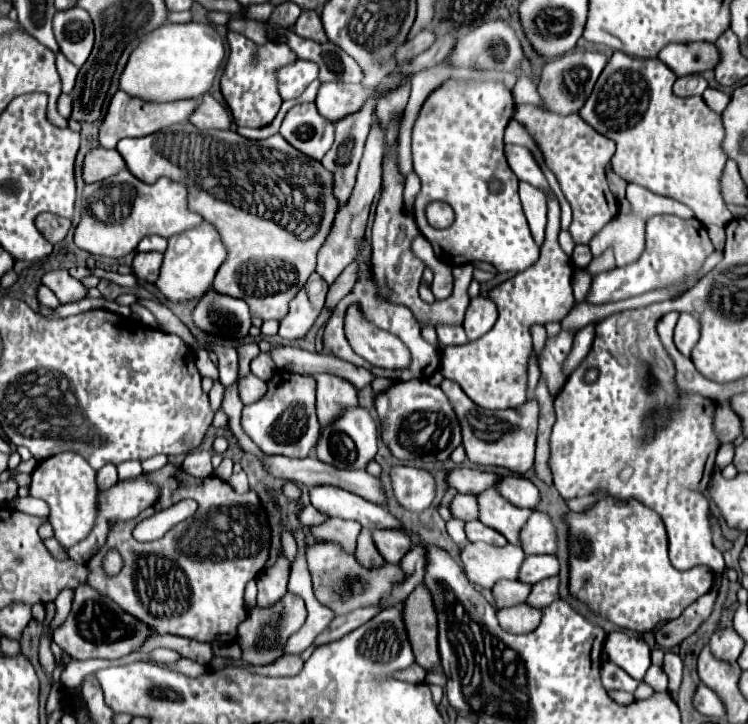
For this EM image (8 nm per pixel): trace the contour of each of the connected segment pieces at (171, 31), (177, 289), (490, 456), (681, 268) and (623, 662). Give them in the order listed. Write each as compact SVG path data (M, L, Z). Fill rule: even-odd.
M165 23L153 33L147 33L141 43L129 55L129 61L121 73L119 89L131 97L141 97L145 101L177 101L177 99L199 99L201 93L207 93L221 63L225 57L223 39L209 23Z
M203 221L199 227L189 229L181 235L175 235L169 239L169 247L163 255L161 273L155 281L155 285L173 303L197 301L197 297L201 297L201 293L205 293L205 289L211 289L213 277L215 277L217 269L221 267L221 263L225 261L225 257L227 257L227 251L221 243L217 229L213 229L213 225Z
M453 381L441 383L443 393L449 397L449 403L453 405L453 411L457 413L457 419L461 421L461 433L463 433L463 447L467 451L467 457L471 463L477 465L493 465L493 467L505 467L513 473L525 473L533 467L535 459L535 443L537 443L537 417L539 417L539 403L537 399L525 401L521 407L515 409L483 409L475 405L463 389Z
M653 215L645 221L645 237L647 243L639 261L625 267L615 267L611 271L593 277L587 303L599 305L609 301L621 301L635 295L643 295L647 291L669 289L669 287L679 287L677 295L681 295L683 285L695 283L697 271L703 267L705 259L713 253L713 243L707 235L707 229L697 219L681 219L675 215Z
M623 631L609 633L605 637L603 649L609 655L609 661L619 665L623 671L627 671L637 681L641 681L645 677L645 673L651 665L649 645L643 639L631 637Z

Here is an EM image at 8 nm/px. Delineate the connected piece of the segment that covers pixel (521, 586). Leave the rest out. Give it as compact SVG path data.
M503 579L503 581L497 581L497 585L493 585L491 591L495 597L495 605L501 609L501 607L513 607L513 605L525 603L525 599L531 591L531 585Z

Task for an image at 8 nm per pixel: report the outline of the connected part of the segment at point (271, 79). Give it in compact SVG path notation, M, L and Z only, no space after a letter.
M233 31L228 32L226 38L229 45L229 59L221 75L223 99L229 105L235 125L265 127L275 119L283 103L277 91L277 69L289 65L291 61L297 61L297 55L281 41L279 43L270 41L263 47L257 47L250 39Z

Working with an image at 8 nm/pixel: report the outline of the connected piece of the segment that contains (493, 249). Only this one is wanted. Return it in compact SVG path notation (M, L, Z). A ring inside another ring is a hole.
M447 81L425 101L419 119L413 129L413 167L421 179L421 191L415 201L415 221L419 231L431 241L435 255L447 265L465 265L471 261L487 261L497 271L519 273L531 267L539 259L539 247L535 245L527 219L521 209L517 193L517 177L509 169L503 155L503 129L511 121L515 103L511 89L497 81L461 83ZM431 201L447 201L455 211L455 221L447 229L427 227L425 207Z

